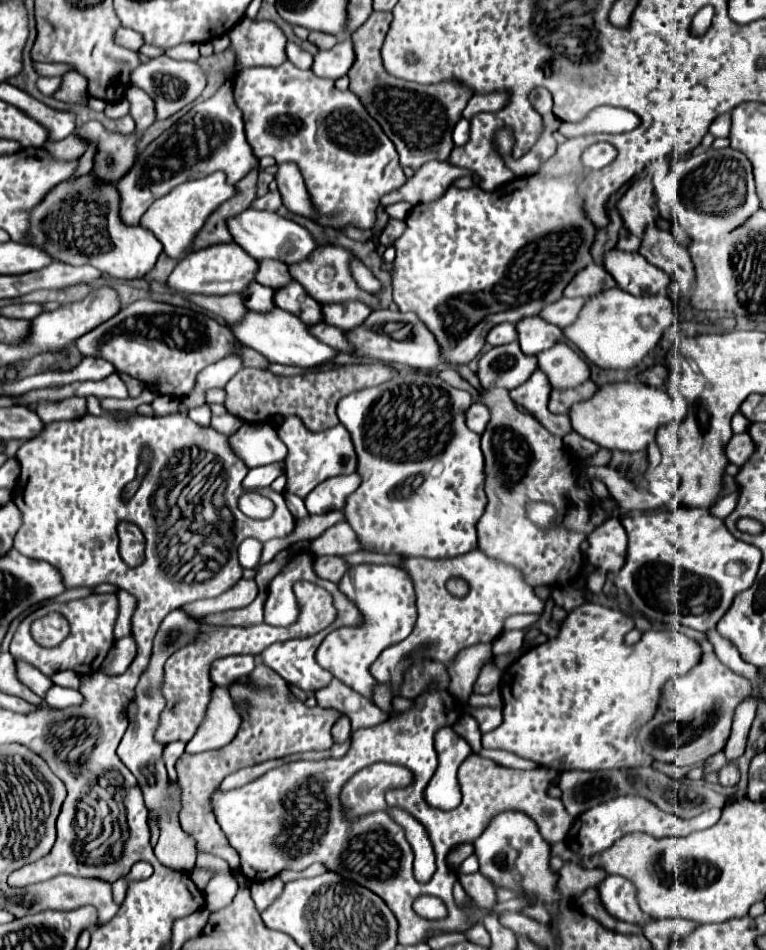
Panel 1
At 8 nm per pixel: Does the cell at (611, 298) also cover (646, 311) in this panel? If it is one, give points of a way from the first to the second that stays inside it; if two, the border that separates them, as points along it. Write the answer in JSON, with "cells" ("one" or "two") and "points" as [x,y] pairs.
{"cells":"one","points":[[632,304]]}

